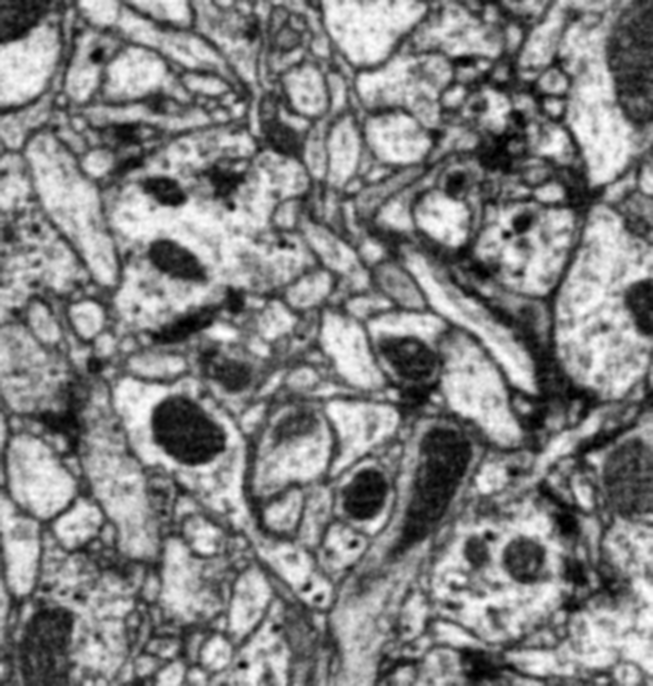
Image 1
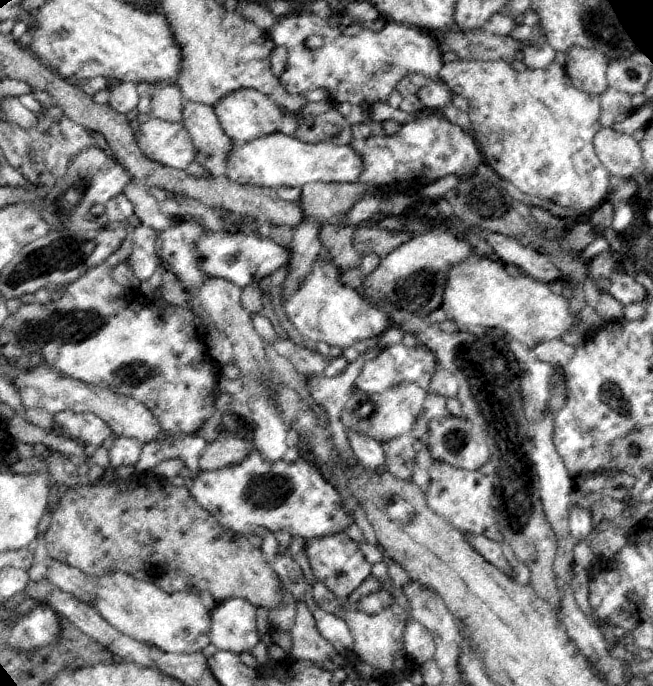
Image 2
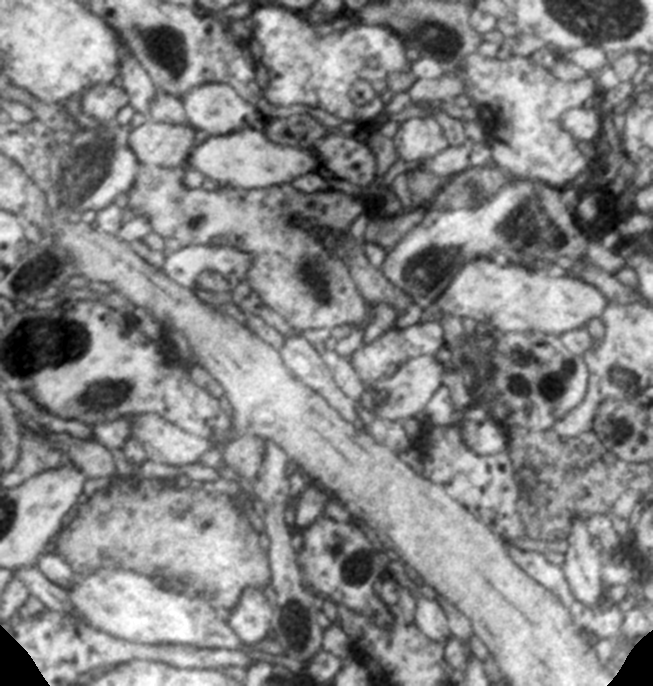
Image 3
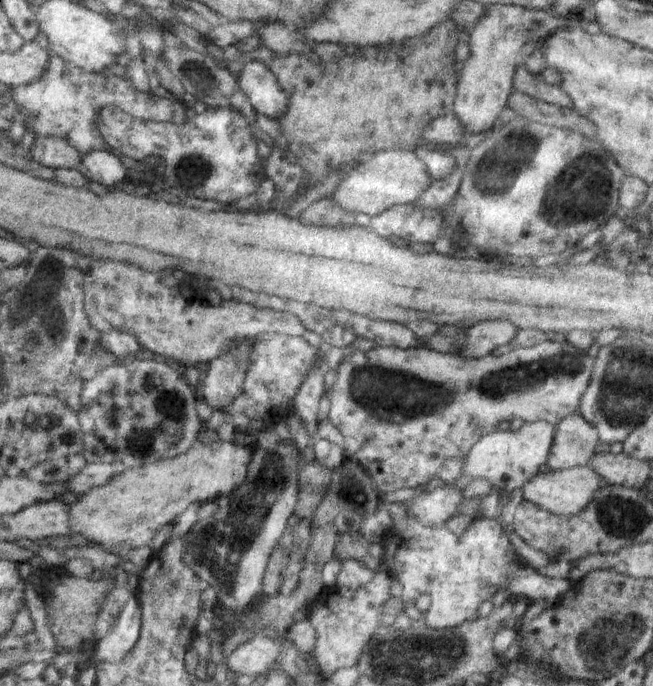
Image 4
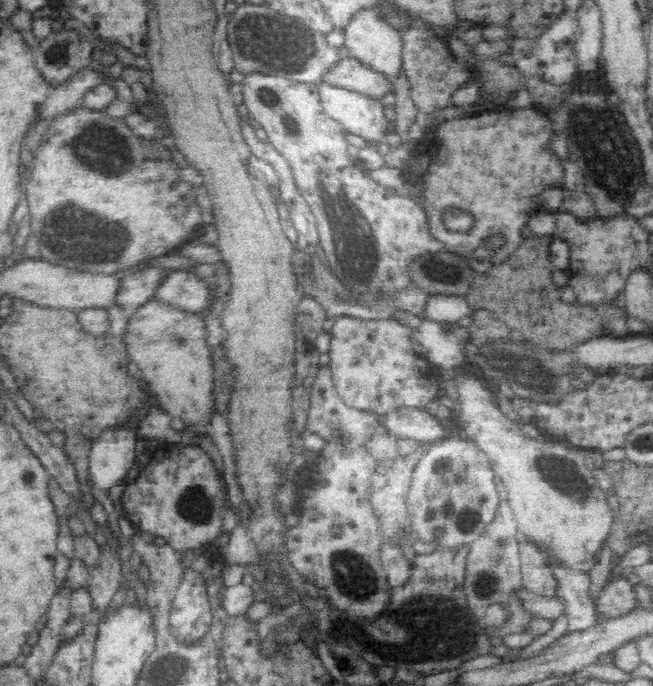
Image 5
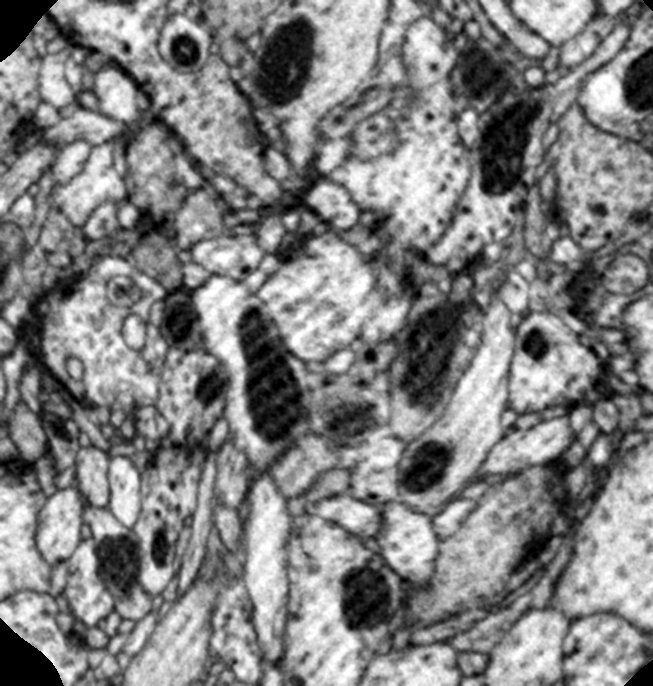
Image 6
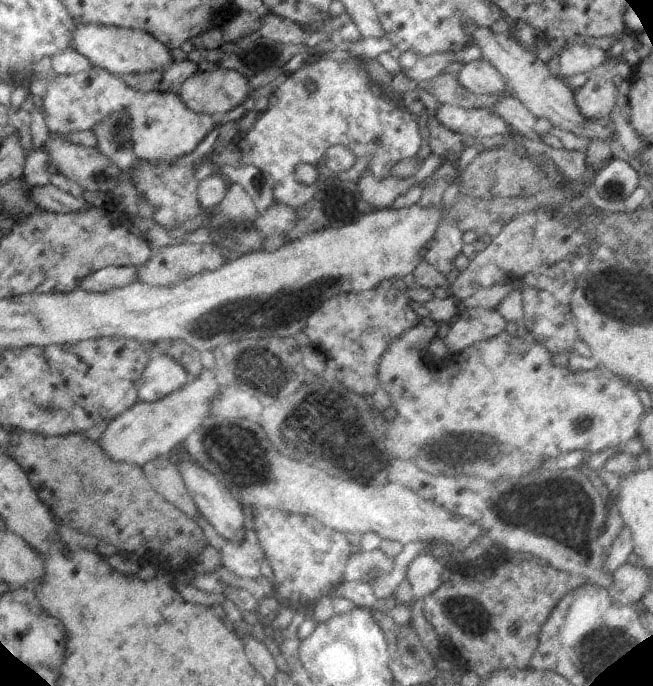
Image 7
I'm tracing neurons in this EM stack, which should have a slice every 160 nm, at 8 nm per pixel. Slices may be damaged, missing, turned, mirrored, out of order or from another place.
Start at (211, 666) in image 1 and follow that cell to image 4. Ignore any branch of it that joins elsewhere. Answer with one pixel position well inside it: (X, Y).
(103, 168)

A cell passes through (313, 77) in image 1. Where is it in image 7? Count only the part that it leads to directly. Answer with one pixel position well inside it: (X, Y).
(213, 91)

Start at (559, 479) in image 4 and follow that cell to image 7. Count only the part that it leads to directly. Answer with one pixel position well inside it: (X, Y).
(118, 49)

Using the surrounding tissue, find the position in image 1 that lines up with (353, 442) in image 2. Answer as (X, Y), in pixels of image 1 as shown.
(288, 443)

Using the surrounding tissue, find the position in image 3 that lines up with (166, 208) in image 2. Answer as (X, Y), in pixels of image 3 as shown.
(158, 218)

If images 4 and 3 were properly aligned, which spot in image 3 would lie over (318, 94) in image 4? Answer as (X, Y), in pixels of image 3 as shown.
(205, 561)

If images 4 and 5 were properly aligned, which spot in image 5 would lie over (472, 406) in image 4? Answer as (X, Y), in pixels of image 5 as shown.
(340, 182)

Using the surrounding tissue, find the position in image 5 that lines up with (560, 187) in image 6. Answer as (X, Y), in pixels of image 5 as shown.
(297, 627)

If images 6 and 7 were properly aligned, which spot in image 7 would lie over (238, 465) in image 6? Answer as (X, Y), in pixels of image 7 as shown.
(198, 285)

